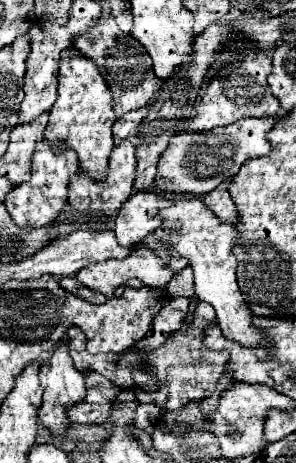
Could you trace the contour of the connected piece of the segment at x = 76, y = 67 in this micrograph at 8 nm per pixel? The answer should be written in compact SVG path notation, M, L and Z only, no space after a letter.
M72 47L60 55L60 71L58 71L58 99L48 111L48 125L44 137L58 145L66 141L78 155L80 165L88 171L90 177L104 179L104 169L108 165L108 155L114 147L112 139L112 123L116 119L112 109L112 91L104 77L100 75L94 61L84 57L80 49Z

